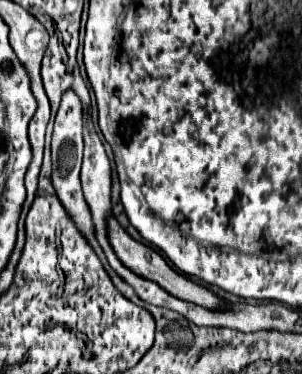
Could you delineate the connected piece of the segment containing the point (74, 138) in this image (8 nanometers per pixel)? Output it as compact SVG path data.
M66 90L66 94L62 96L58 114L56 114L56 122L54 122L54 134L52 134L52 182L56 188L56 194L60 198L60 202L64 204L66 212L74 218L78 230L84 234L84 238L88 238L88 242L92 242L94 250L98 246L98 240L94 238L94 222L90 218L90 208L86 206L84 194L82 194L82 184L80 184L80 164L82 164L82 148L84 148L84 140L82 140L82 102L78 98L78 94L74 90Z

